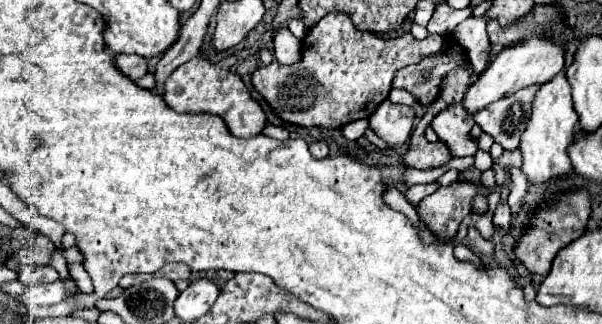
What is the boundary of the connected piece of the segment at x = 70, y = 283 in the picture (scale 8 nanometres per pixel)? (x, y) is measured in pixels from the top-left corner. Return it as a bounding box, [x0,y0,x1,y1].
[18,278,76,308]

